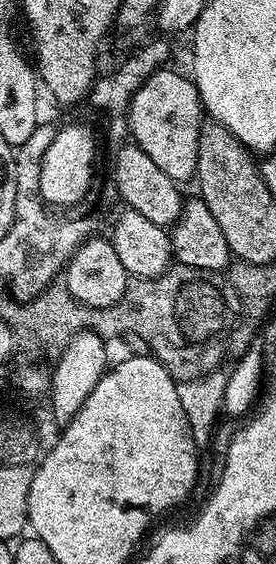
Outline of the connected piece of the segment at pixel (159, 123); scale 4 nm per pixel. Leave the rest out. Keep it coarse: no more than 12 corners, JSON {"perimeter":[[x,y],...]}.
{"perimeter":[[157,70],[132,96],[130,134],[173,182],[197,172],[193,81]]}

